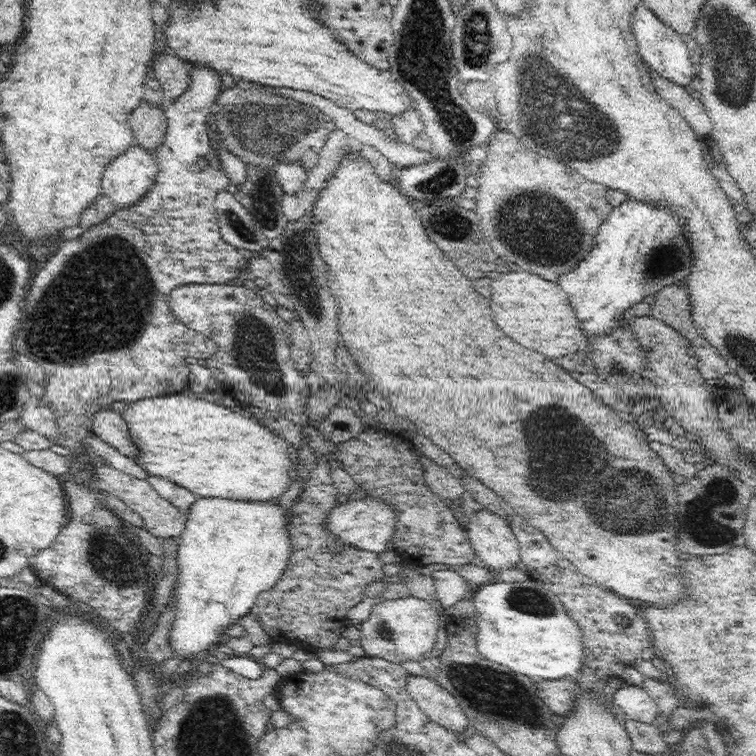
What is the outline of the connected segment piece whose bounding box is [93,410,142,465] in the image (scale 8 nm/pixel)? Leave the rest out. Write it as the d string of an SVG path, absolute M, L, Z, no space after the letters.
M102 410L93 419L93 432L98 439L114 447L118 454L140 465L140 460L142 460L140 447L136 445L127 422L120 414L113 410L110 410L110 412Z

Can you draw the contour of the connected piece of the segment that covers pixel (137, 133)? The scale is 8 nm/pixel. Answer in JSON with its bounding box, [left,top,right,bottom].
[129,99,167,150]

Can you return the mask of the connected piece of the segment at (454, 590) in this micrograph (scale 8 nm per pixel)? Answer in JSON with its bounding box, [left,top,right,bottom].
[431,570,468,609]

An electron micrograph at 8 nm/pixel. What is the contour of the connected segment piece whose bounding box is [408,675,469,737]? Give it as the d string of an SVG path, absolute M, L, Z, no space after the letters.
M422 675L408 678L408 692L423 713L448 732L460 737L469 720L459 702L438 681Z

